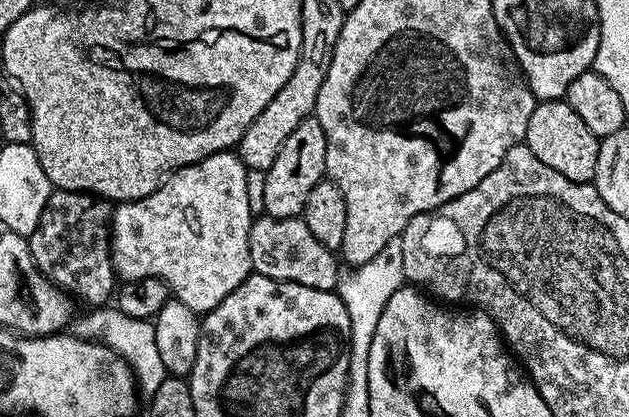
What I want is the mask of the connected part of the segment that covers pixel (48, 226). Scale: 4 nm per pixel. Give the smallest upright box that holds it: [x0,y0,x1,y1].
[29,191,117,306]

